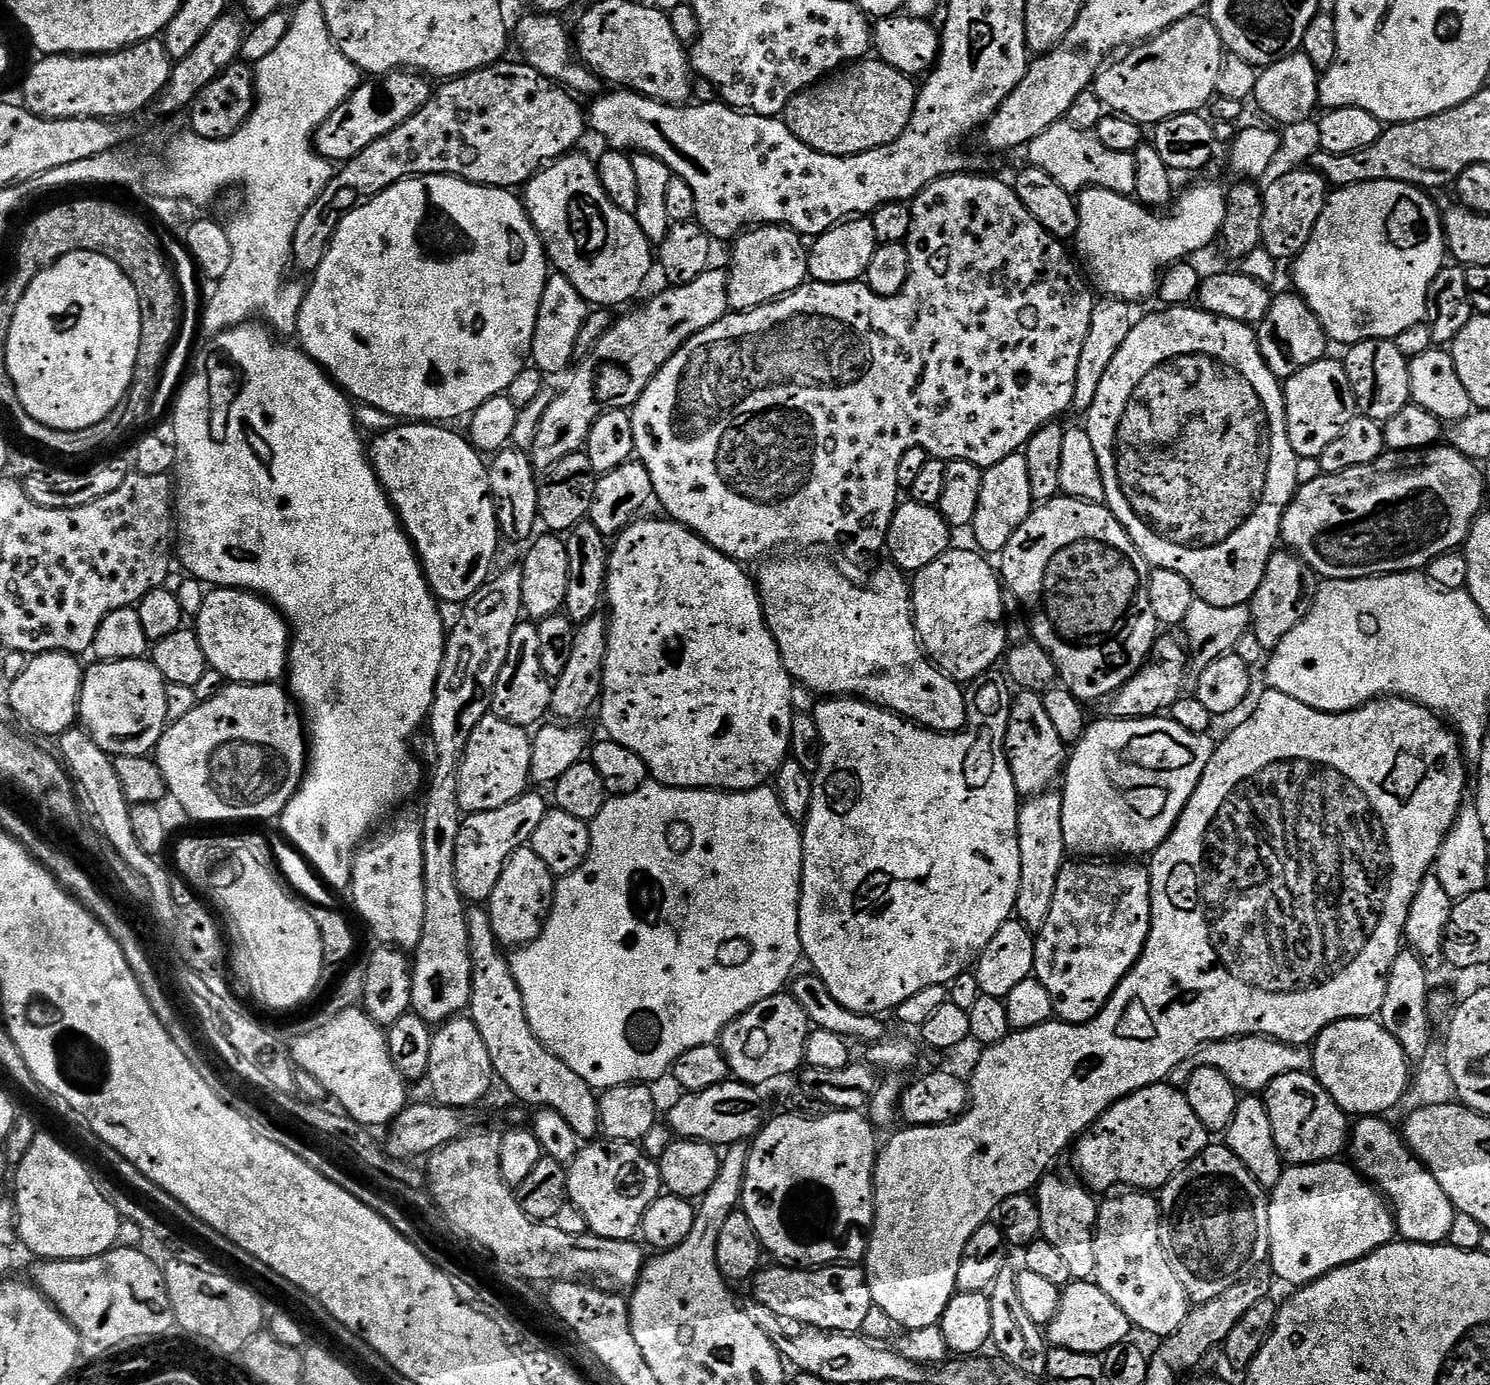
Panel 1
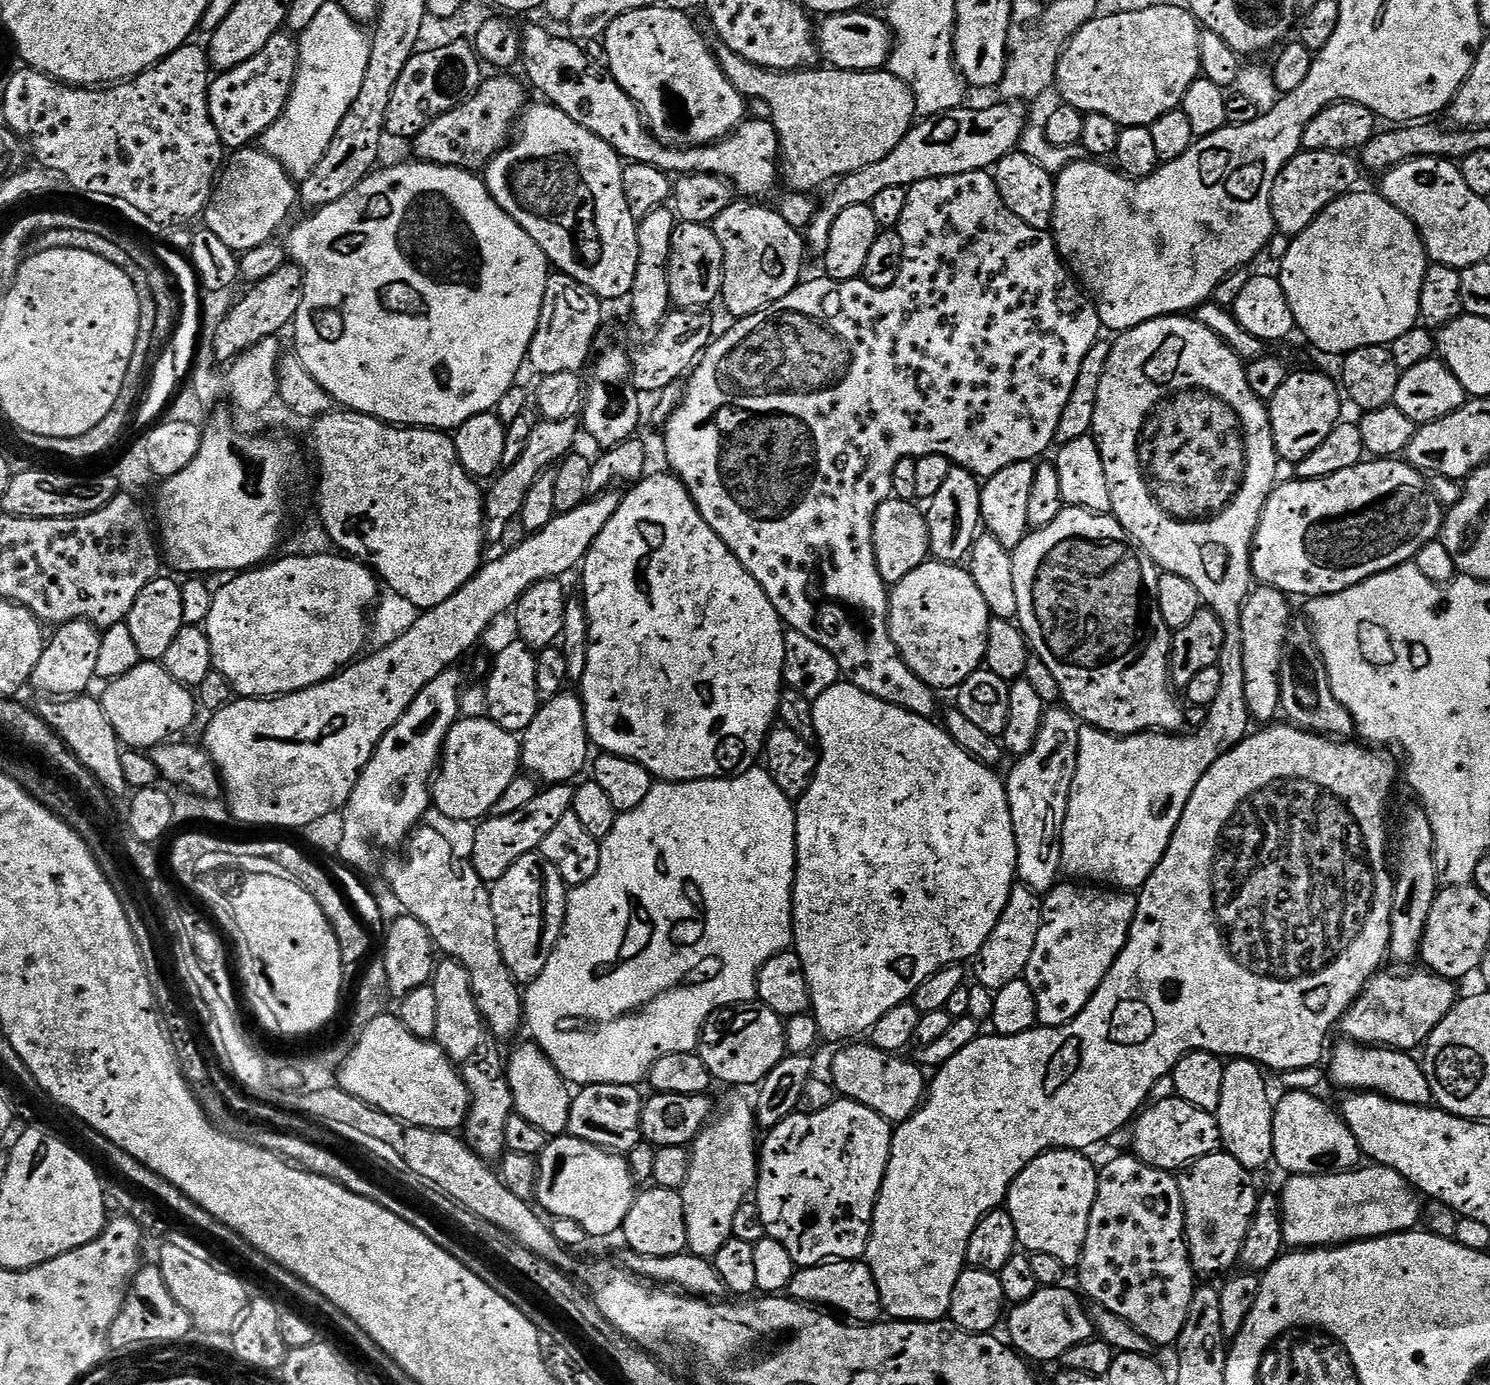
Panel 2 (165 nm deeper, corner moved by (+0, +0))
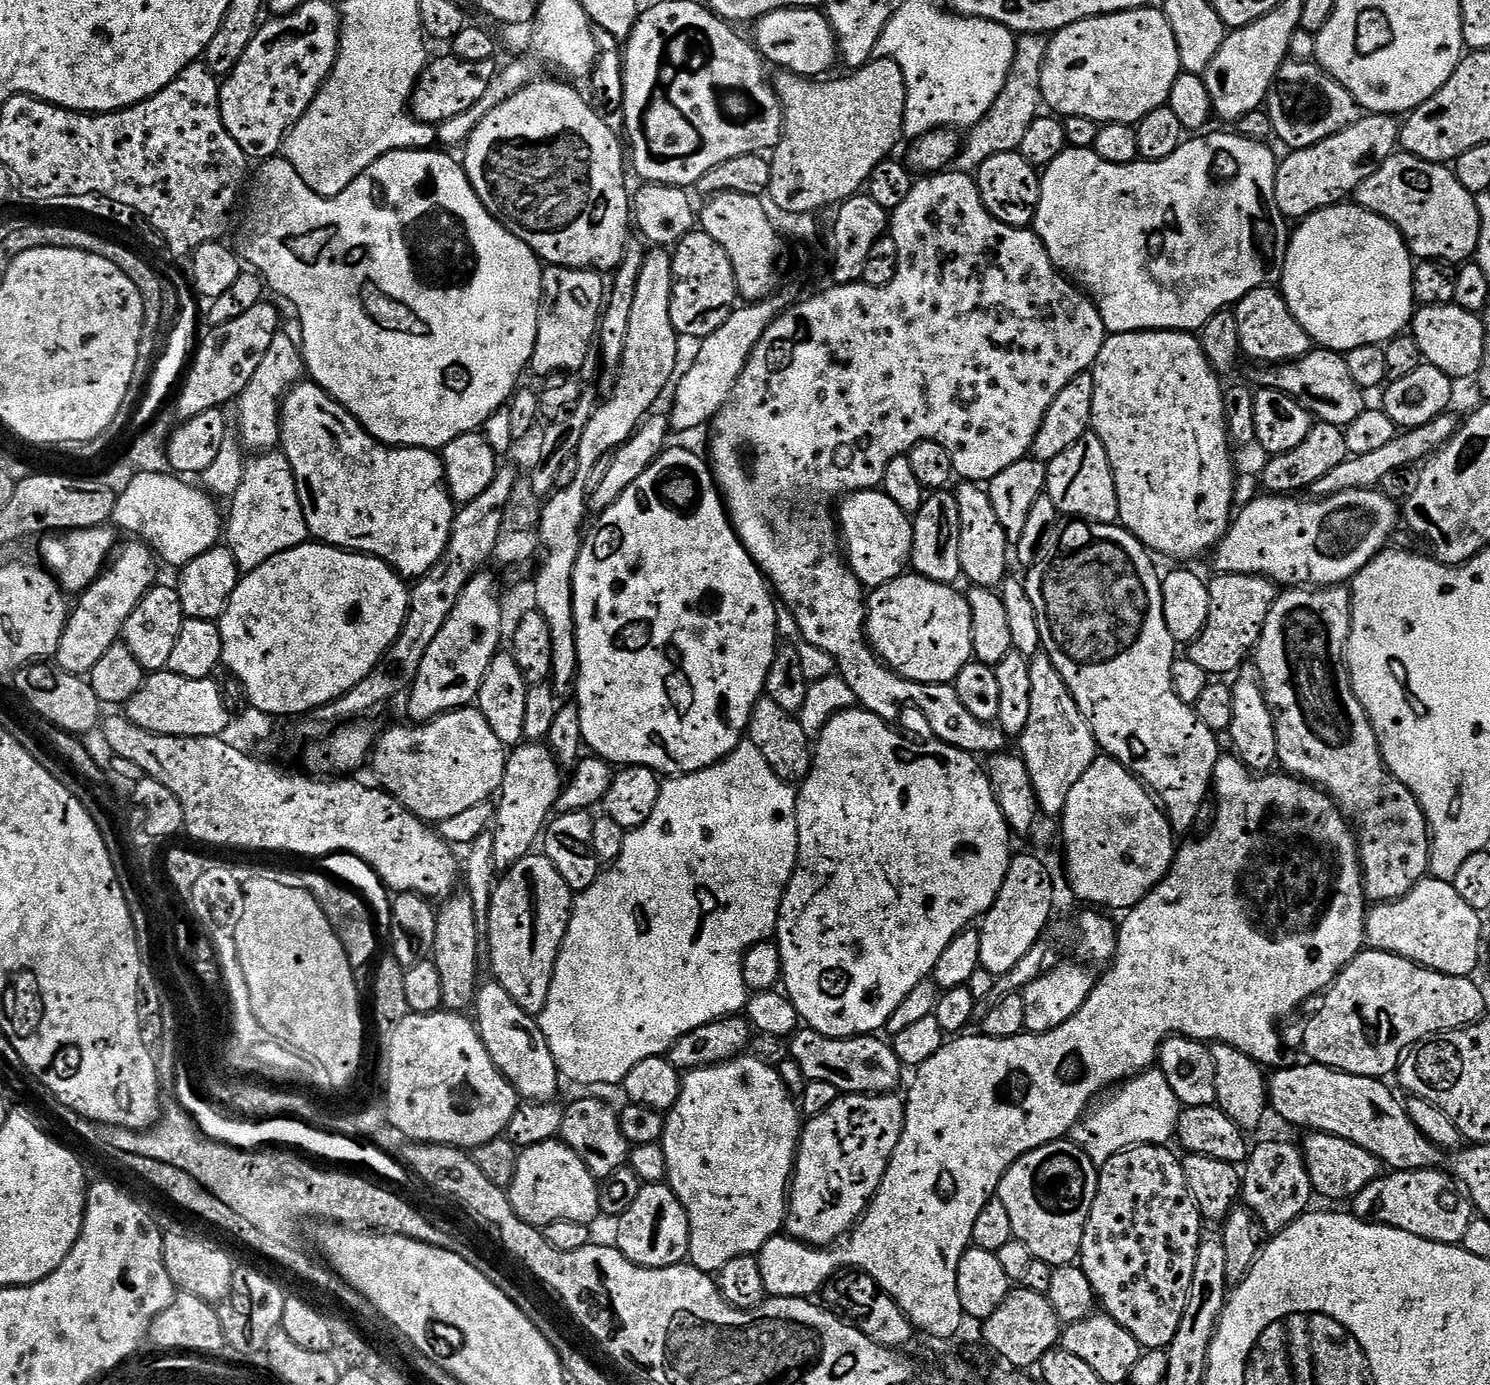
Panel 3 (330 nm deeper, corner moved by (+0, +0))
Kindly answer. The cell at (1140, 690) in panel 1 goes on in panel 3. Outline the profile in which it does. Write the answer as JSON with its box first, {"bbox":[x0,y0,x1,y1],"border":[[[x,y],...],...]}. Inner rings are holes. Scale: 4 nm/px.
{"bbox":[1186,572,1278,678],"border":[[[1225,572],[1207,581],[1210,594],[1210,614],[1206,626],[1196,641],[1186,648],[1186,658],[1202,666],[1209,677],[1224,678],[1227,672],[1235,673],[1253,655],[1260,642],[1266,618],[1278,595],[1277,585],[1266,576],[1247,576]]]}

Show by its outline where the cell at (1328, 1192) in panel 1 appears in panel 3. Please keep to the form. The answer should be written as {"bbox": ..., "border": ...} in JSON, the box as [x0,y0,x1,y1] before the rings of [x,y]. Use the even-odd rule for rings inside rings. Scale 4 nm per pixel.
{"bbox":[1350,1168,1474,1245],"border":[[[1418,1168],[1410,1172],[1392,1170],[1382,1174],[1354,1197],[1350,1204],[1351,1211],[1359,1220],[1367,1220],[1370,1224],[1385,1224],[1406,1230],[1430,1242],[1459,1245],[1466,1234],[1466,1226],[1470,1226],[1474,1218],[1472,1200],[1459,1180],[1447,1171],[1440,1171]]]}

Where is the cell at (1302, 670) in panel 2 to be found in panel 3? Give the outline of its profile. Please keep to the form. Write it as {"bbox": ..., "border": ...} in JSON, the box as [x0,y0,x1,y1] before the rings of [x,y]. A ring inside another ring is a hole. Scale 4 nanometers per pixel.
{"bbox":[1254,586,1432,902],"border":[[[1301,586],[1281,591],[1272,604],[1260,642],[1254,649],[1254,663],[1278,734],[1276,759],[1279,767],[1287,775],[1299,776],[1327,792],[1348,817],[1360,846],[1360,866],[1364,870],[1367,899],[1372,902],[1401,900],[1414,890],[1419,880],[1429,875],[1432,837],[1424,808],[1409,788],[1384,767],[1372,723],[1352,689],[1352,677],[1348,675],[1346,663],[1351,629],[1352,593],[1347,587]]]}

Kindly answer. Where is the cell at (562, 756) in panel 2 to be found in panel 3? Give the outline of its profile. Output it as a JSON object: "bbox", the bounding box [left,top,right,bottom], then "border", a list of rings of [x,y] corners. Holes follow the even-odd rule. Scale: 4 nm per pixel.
{"bbox":[491,742,566,869],"border":[[[524,742],[511,749],[506,762],[506,774],[496,804],[496,819],[491,829],[494,838],[492,861],[497,869],[512,868],[523,856],[529,855],[537,847],[542,833],[553,815],[560,790],[566,780],[562,775],[556,755],[544,742]]]}

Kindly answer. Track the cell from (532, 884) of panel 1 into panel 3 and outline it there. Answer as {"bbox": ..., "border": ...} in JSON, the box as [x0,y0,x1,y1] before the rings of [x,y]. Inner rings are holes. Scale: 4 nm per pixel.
{"bbox":[486,854,574,1017],"border":[[[543,854],[523,856],[512,868],[507,869],[497,879],[492,889],[490,914],[486,929],[486,956],[492,959],[494,980],[505,988],[506,993],[532,1017],[539,1017],[546,1006],[546,998],[550,994],[550,982],[554,974],[556,959],[560,953],[562,942],[566,938],[568,923],[572,917],[574,893],[566,886],[562,874]]]}

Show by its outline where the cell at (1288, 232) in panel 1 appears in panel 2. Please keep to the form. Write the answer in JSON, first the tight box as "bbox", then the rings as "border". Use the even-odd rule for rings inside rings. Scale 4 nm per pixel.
{"bbox":[1272,150,1362,238],"border":[[[1305,150],[1297,152],[1296,157],[1282,170],[1282,174],[1278,174],[1276,185],[1272,191],[1272,217],[1276,223],[1277,233],[1281,237],[1283,235],[1288,236],[1287,238],[1302,235],[1310,226],[1310,222],[1314,222],[1314,218],[1318,218],[1318,214],[1322,214],[1322,210],[1326,210],[1326,206],[1330,206],[1330,202],[1334,202],[1338,196],[1349,195],[1357,187],[1355,184],[1360,172],[1362,173],[1361,165],[1358,163],[1357,157],[1352,154],[1343,152],[1309,152]]]}

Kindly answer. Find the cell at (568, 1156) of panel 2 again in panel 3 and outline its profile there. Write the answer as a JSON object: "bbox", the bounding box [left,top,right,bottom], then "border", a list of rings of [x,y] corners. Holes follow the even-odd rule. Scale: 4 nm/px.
{"bbox":[506,1139,600,1230],"border":[[[555,1139],[542,1142],[538,1146],[530,1146],[520,1152],[518,1166],[514,1170],[514,1182],[506,1191],[518,1218],[522,1218],[527,1224],[532,1224],[542,1230],[550,1222],[559,1220],[591,1225],[592,1219],[600,1216],[599,1189],[598,1177],[590,1171],[586,1162],[582,1162],[582,1158],[578,1158],[578,1154],[574,1150],[570,1150],[567,1144]]]}

